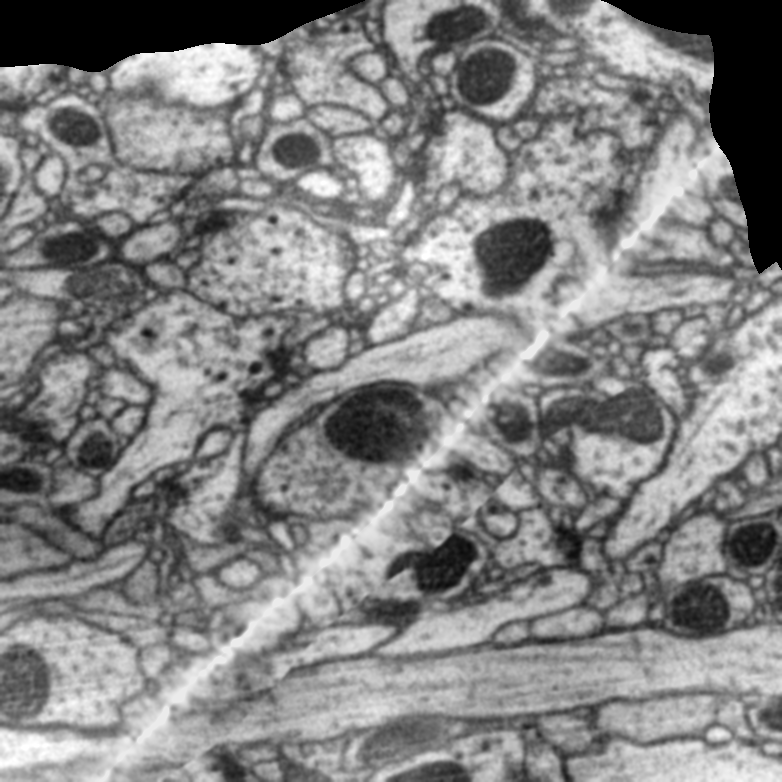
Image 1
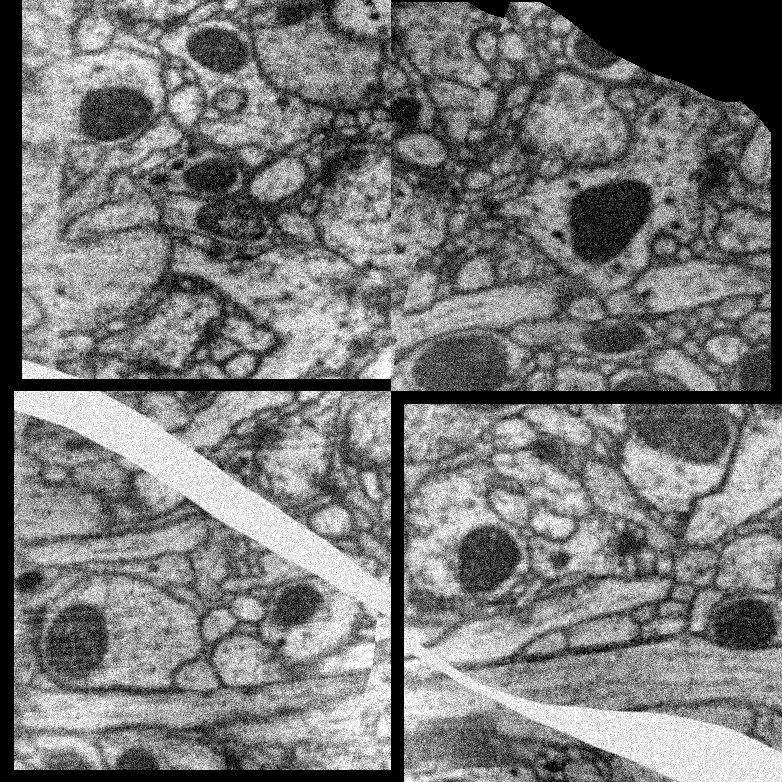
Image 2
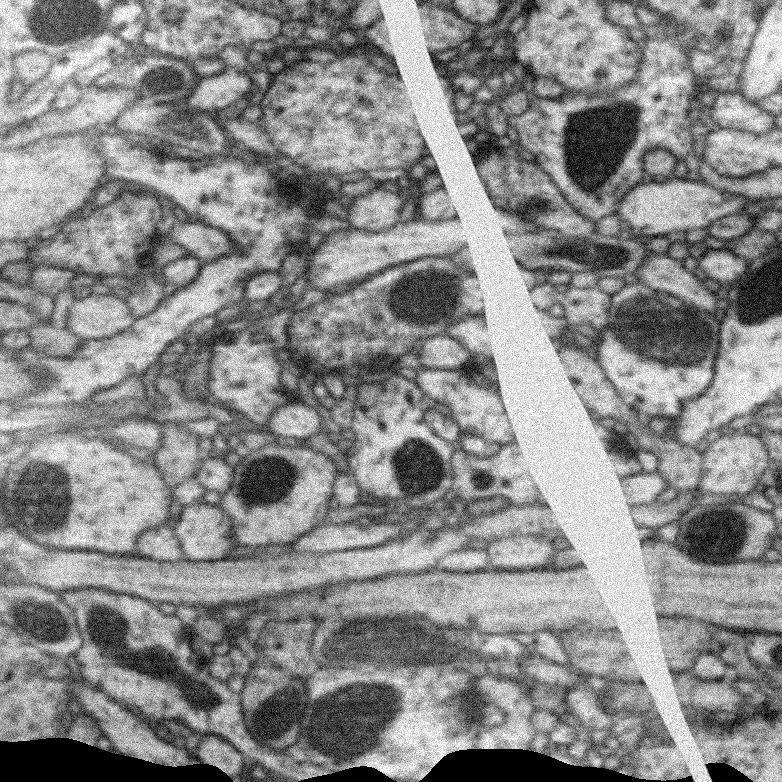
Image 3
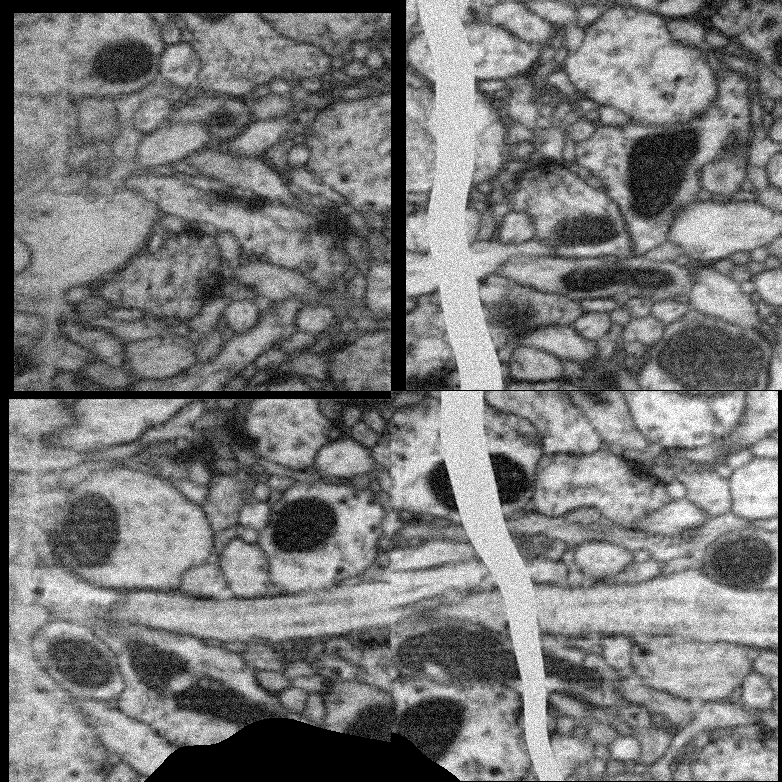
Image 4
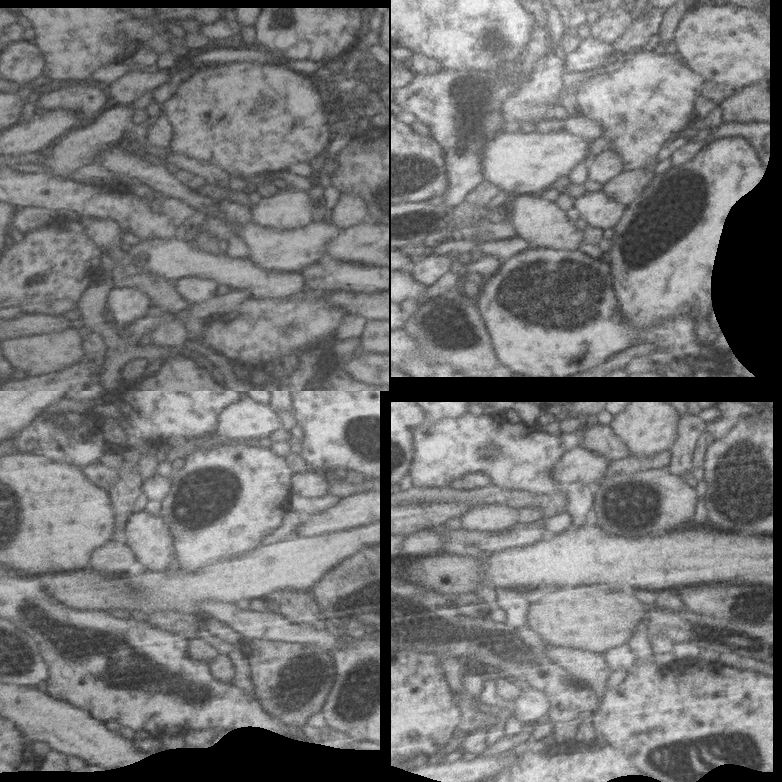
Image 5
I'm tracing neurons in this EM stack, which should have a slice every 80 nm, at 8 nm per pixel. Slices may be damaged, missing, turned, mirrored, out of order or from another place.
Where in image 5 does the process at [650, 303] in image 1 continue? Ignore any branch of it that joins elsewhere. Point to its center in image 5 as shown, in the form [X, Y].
[523, 163]

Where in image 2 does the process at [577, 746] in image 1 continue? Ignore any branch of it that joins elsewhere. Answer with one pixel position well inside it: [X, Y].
[585, 777]

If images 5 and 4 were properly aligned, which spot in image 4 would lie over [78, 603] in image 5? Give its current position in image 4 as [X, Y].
[162, 621]

